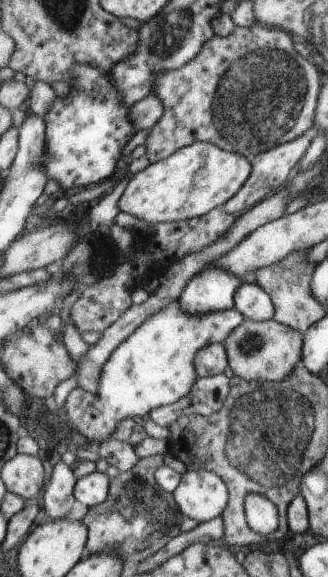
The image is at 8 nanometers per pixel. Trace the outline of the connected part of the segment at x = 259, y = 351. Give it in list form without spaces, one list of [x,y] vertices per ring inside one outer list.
[[[245,318],[239,327],[224,339],[223,345],[227,352],[227,361],[233,374],[247,381],[281,381],[292,375],[302,350],[302,336],[298,330],[292,330],[286,324],[267,320],[256,322]]]

